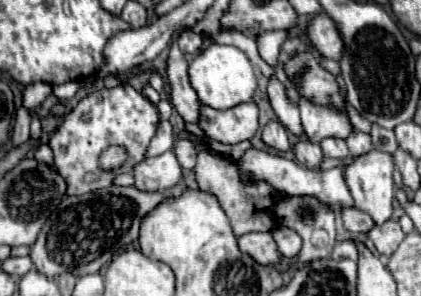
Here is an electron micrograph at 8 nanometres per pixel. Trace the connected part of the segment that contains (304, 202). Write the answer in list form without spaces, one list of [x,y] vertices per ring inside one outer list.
[[[282,195],[274,205],[274,215],[280,225],[294,229],[302,237],[302,249],[298,253],[298,259],[302,263],[310,263],[314,259],[332,255],[332,249],[336,245],[336,211],[330,209],[326,203],[318,201],[316,197]]]

